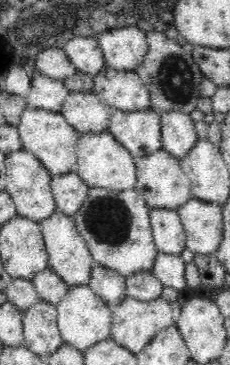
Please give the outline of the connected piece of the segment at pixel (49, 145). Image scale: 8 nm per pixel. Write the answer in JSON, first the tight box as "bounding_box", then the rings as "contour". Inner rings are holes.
{"bounding_box":[18,107,80,176],"contour":[[[29,107],[20,116],[18,133],[22,148],[39,158],[51,176],[59,176],[75,171],[77,163],[76,146],[80,134],[59,111]]]}

